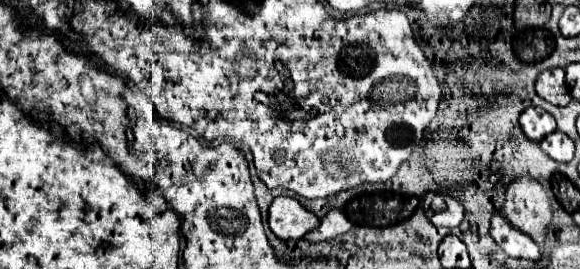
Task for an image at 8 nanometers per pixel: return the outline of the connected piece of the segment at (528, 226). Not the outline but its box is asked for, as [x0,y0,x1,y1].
[499,177,553,245]

